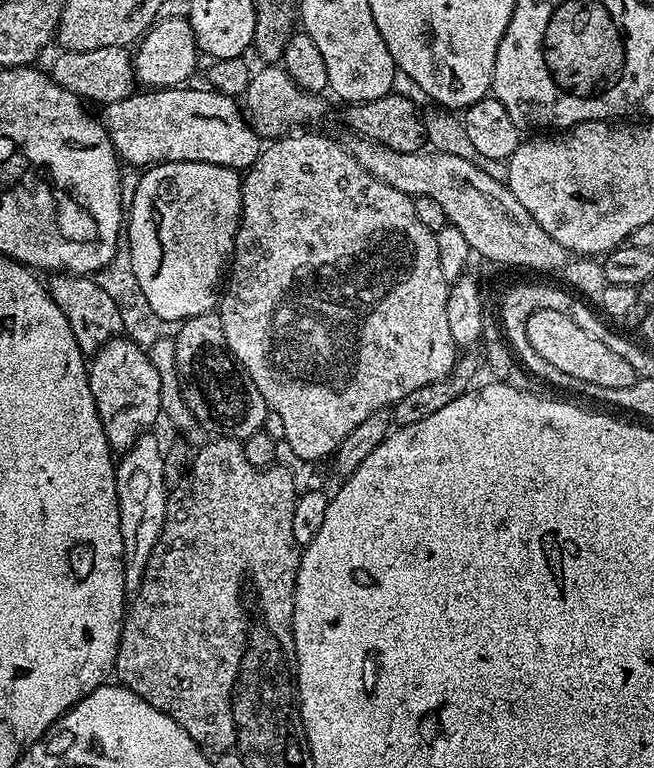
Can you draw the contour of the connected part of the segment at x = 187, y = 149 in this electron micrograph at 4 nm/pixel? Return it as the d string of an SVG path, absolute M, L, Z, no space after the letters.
M177 86L175 88L158 88L155 90L138 90L132 95L116 101L113 104L107 105L103 109L102 123L108 130L108 137L110 142L116 148L116 155L120 157L121 161L128 166L151 166L153 164L169 164L170 162L210 162L218 166L226 166L227 168L234 168L237 170L246 170L260 157L260 150L262 147L261 137L253 130L250 125L247 115L242 111L241 105L231 96L224 96L222 93L209 90L207 87L203 88L188 88L192 86Z

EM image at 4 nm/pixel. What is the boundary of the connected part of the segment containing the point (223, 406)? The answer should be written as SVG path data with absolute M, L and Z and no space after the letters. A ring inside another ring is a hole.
M210 311L191 316L183 321L174 339L179 384L191 419L209 428L217 437L241 442L261 431L269 412L268 404L230 350L219 315Z

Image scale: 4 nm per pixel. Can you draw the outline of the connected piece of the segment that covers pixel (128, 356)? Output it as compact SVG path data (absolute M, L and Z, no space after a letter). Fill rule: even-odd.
M127 338L108 341L90 360L88 373L90 394L94 394L94 406L106 430L106 442L113 453L123 454L132 448L132 442L141 432L151 429L156 419L161 419L160 399L162 382L147 351Z

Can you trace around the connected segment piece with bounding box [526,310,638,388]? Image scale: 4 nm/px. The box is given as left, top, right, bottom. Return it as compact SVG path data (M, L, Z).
M537 310L531 314L530 320L526 322L526 338L538 355L550 362L550 366L558 366L562 374L582 378L582 382L621 388L630 386L638 378L638 371L625 358L610 350L601 339L594 338L590 330L582 330L572 316L562 314L561 311Z

